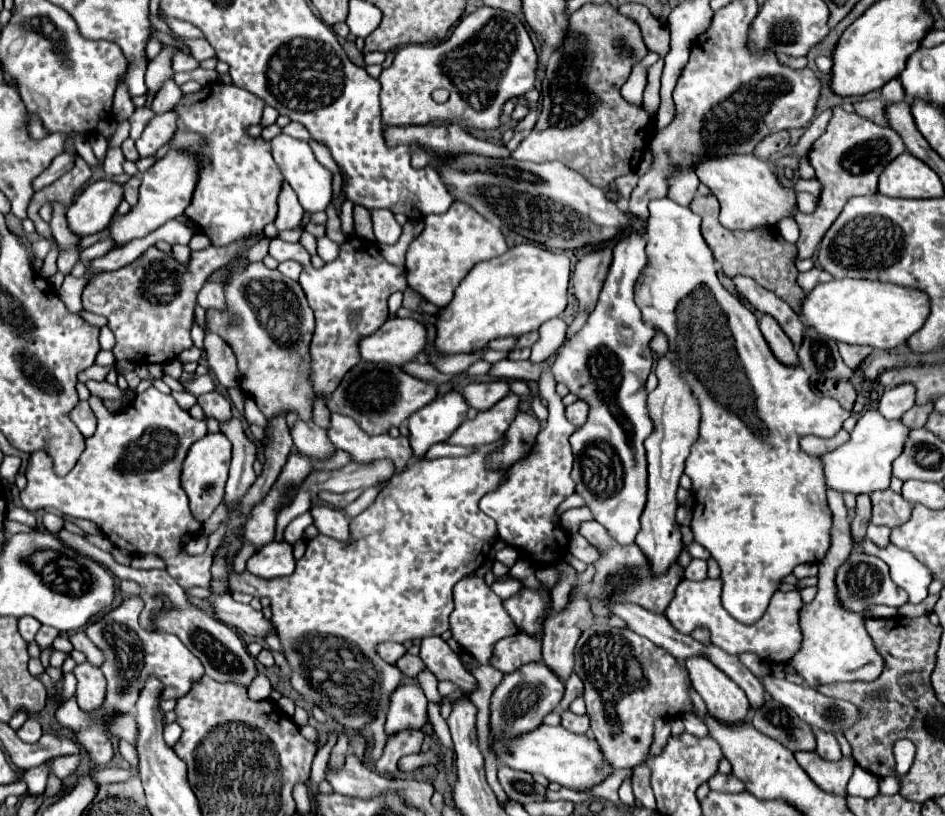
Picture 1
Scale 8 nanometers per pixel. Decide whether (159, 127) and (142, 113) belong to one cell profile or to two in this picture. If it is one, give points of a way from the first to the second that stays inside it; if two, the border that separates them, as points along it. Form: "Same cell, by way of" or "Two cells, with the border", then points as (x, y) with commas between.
Two cells, with the border (135, 141), (142, 135), (142, 132), (144, 131), (146, 124), (149, 124), (149, 121), (153, 119), (155, 115)

